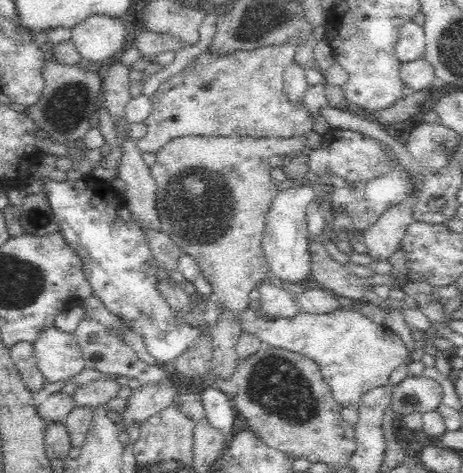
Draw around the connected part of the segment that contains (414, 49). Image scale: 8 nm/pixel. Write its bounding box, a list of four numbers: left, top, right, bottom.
[395,21,425,63]

